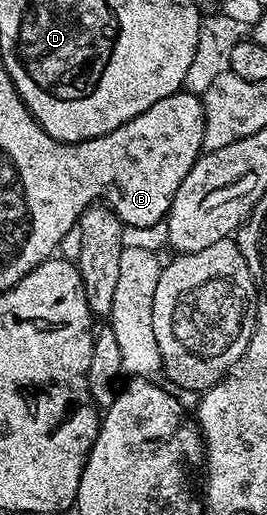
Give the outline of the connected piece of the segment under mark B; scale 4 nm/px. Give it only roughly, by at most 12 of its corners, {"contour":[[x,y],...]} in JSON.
{"contour":[[201,96],[160,99],[72,169],[123,226],[163,224],[203,152]]}

